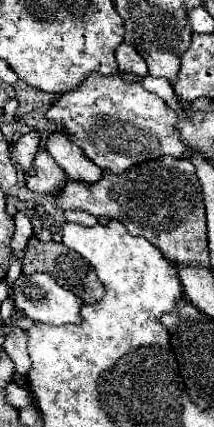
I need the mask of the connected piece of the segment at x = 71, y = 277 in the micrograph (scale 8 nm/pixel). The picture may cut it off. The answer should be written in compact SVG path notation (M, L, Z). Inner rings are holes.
M29 238L27 256L23 260L23 270L51 274L55 280L65 282L67 290L75 292L75 296L79 296L83 300L83 304L99 302L103 298L103 292L105 292L105 286L95 276L95 270L91 268L91 264L87 264L87 260L83 260L77 252L71 252L67 246L57 244L57 242L39 242L37 238Z

